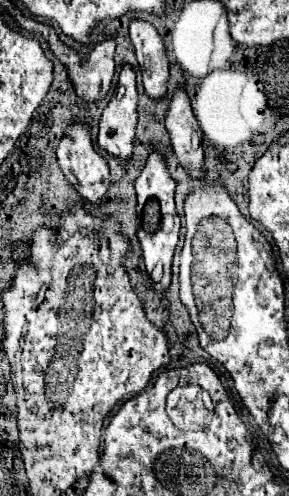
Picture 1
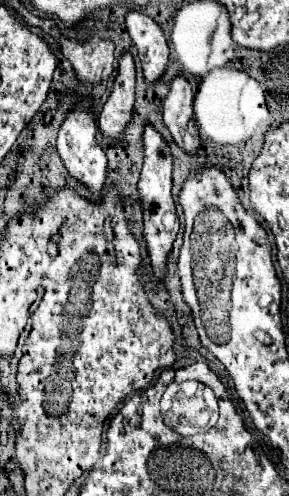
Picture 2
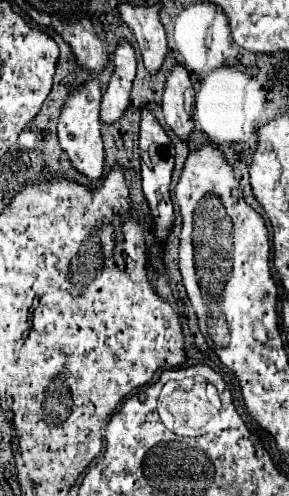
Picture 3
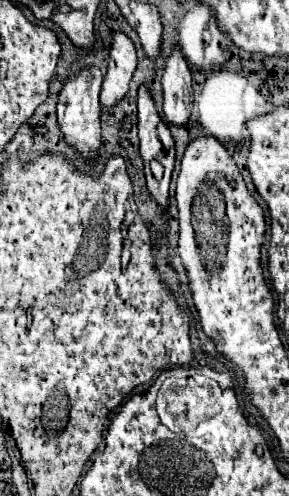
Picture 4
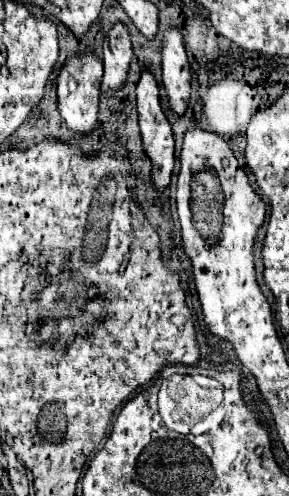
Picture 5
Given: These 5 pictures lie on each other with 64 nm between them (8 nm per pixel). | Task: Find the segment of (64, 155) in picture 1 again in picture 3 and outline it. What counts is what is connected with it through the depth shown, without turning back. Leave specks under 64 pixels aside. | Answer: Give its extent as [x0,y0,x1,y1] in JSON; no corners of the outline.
[58,80,104,180]

